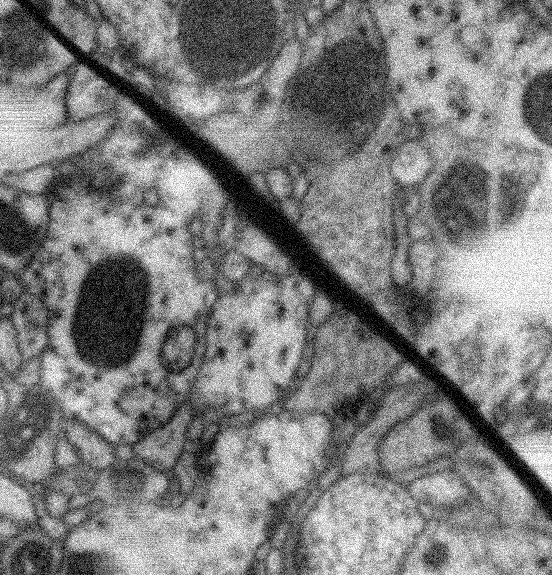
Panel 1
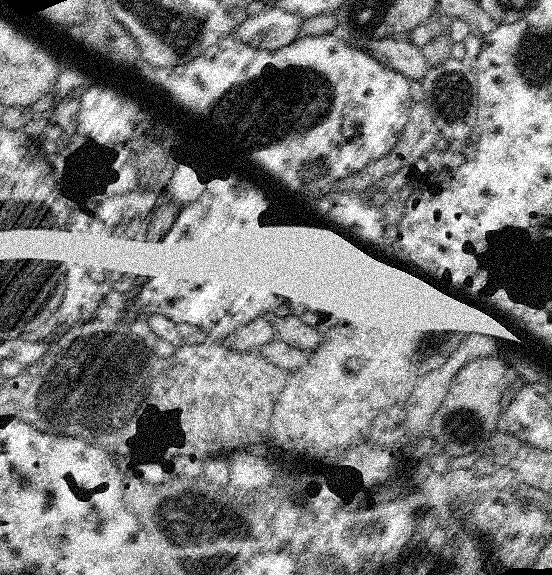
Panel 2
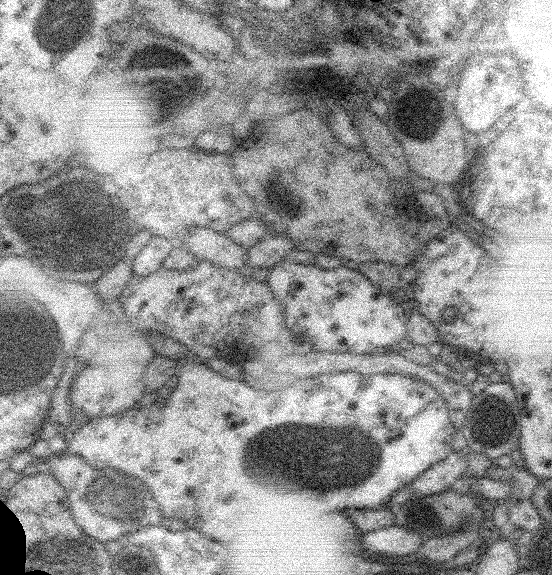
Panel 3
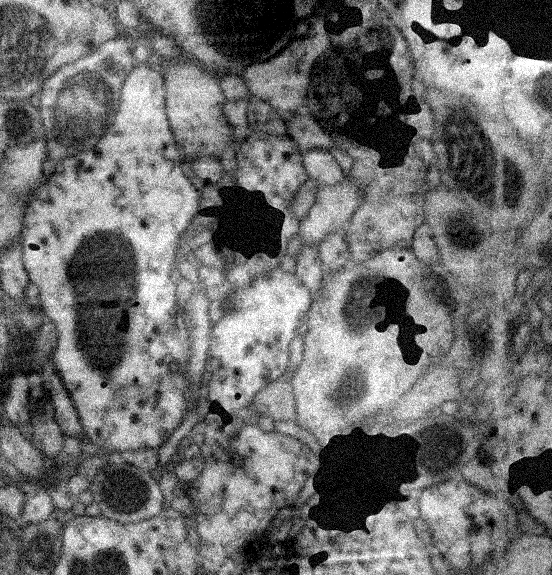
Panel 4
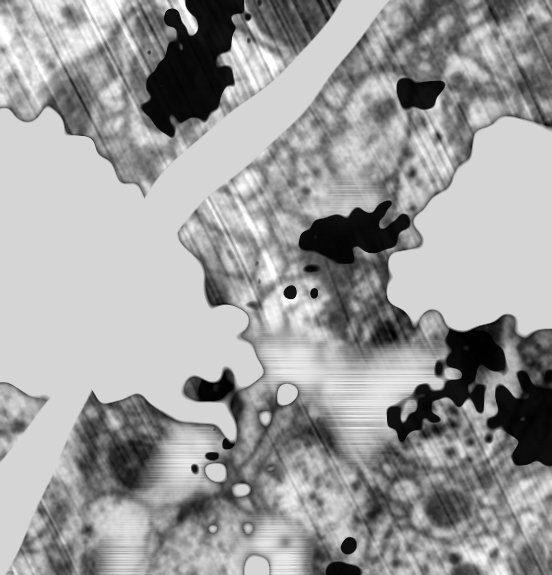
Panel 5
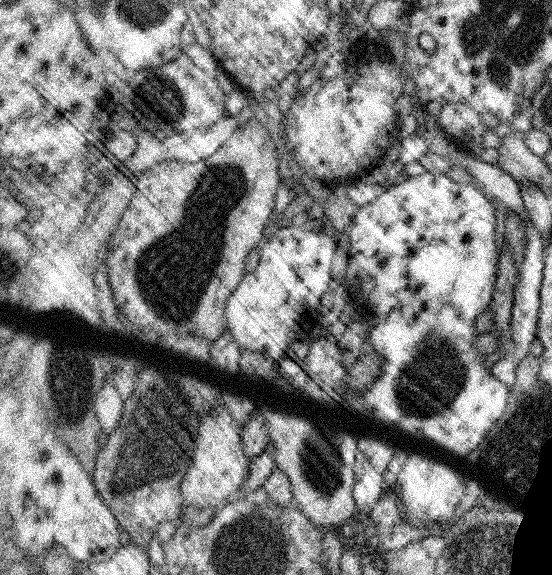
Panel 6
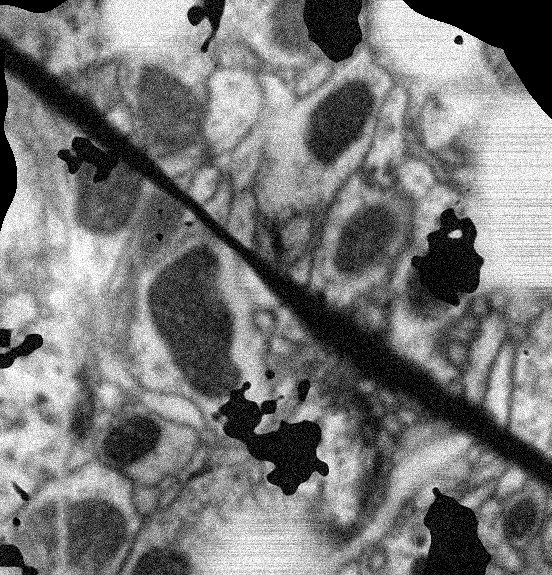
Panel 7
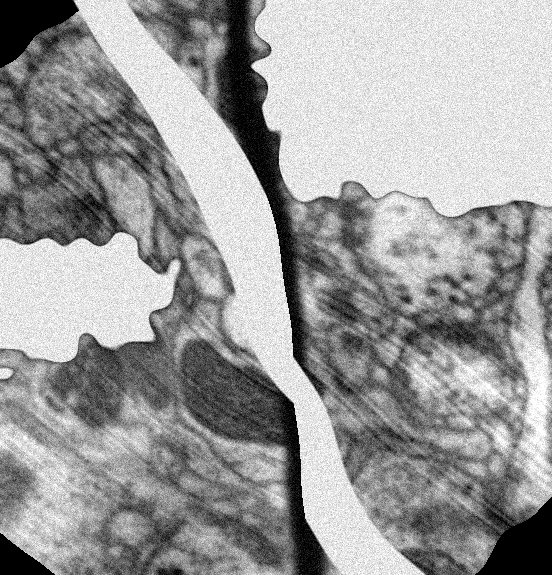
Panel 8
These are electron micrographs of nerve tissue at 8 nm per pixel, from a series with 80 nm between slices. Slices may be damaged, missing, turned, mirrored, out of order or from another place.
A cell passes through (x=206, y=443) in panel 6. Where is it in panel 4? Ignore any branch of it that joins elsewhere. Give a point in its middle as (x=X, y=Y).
(x=282, y=81)

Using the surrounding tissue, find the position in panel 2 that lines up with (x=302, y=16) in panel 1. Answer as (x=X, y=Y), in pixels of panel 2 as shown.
(x=8, y=351)

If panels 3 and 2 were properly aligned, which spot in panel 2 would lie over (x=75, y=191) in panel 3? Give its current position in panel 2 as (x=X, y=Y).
(x=107, y=421)

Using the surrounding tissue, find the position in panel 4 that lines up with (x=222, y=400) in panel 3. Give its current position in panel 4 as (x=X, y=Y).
(x=169, y=224)

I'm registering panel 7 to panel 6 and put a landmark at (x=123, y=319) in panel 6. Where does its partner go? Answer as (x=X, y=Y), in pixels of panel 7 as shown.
(x=149, y=244)

